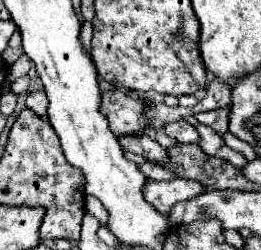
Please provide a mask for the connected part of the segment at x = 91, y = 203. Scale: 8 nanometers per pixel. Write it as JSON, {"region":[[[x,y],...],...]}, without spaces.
{"region":[[[87,195],[85,197],[85,208],[88,212],[92,212],[93,215],[99,219],[101,226],[105,226],[107,224],[109,215],[106,209],[103,209],[101,201],[95,199],[94,196]]]}

